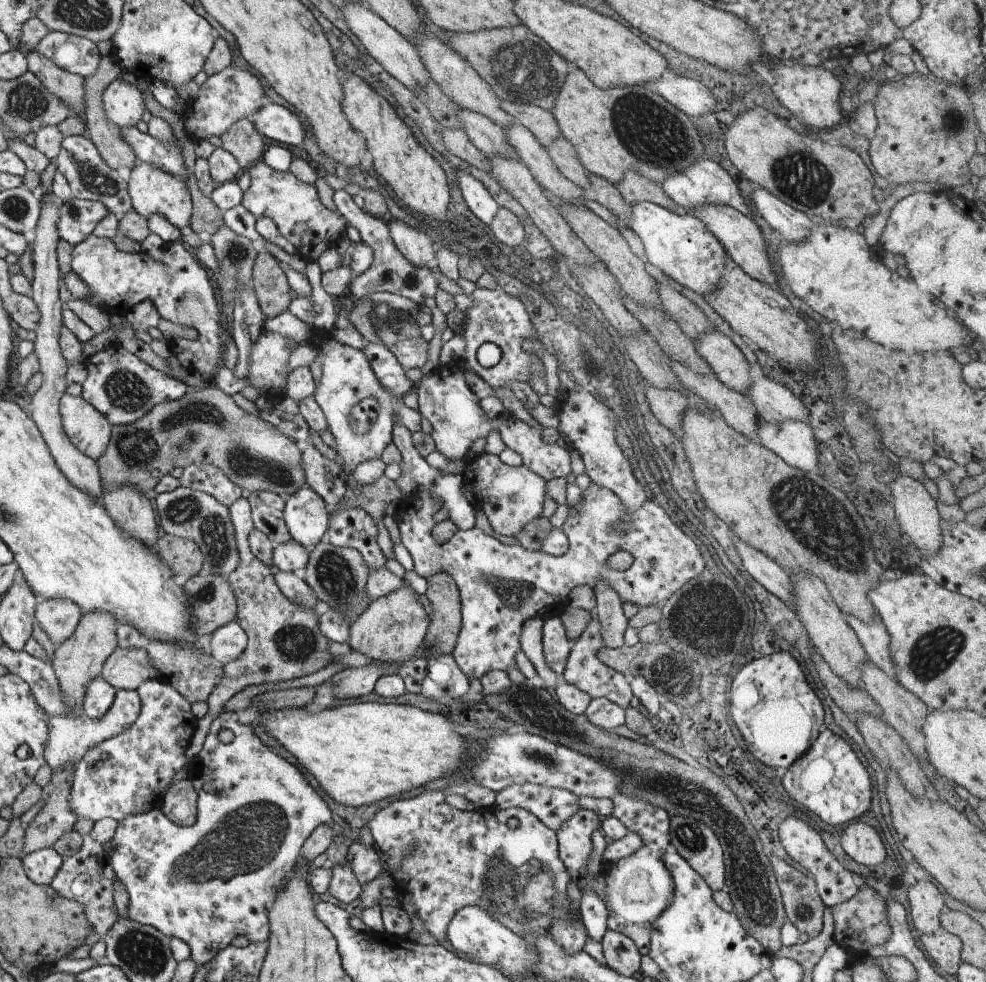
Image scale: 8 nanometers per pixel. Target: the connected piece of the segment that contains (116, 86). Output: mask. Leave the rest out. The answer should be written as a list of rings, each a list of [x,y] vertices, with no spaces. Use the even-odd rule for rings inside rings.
[[[120,76],[113,80],[103,92],[106,116],[120,128],[142,124],[142,116],[150,112],[150,108],[146,108],[146,96],[142,90]]]

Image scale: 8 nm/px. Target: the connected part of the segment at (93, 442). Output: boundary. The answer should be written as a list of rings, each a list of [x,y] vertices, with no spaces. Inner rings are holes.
[[[66,392],[60,397],[59,411],[65,435],[79,452],[95,461],[104,457],[113,434],[109,419],[89,401]]]

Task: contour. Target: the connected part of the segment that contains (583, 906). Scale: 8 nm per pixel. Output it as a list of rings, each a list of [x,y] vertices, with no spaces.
[[[585,887],[581,890],[583,893],[582,902],[577,905],[581,914],[581,922],[585,926],[587,934],[592,940],[599,943],[603,939],[607,928],[608,911],[605,902],[591,890],[591,887]]]

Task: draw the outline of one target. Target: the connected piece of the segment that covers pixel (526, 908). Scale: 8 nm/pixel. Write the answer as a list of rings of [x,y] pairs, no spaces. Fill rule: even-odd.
[[[424,791],[416,798],[402,796],[377,812],[367,824],[379,850],[390,858],[386,864],[394,876],[393,889],[398,892],[398,897],[408,894],[412,898],[424,928],[442,946],[446,945],[447,928],[452,917],[464,907],[480,907],[519,937],[551,930],[552,924],[569,910],[570,898],[566,888],[572,877],[558,856],[555,831],[542,824],[531,812],[518,807],[461,811],[450,806],[445,797],[442,791]],[[511,818],[518,819],[516,828],[509,826]]]

